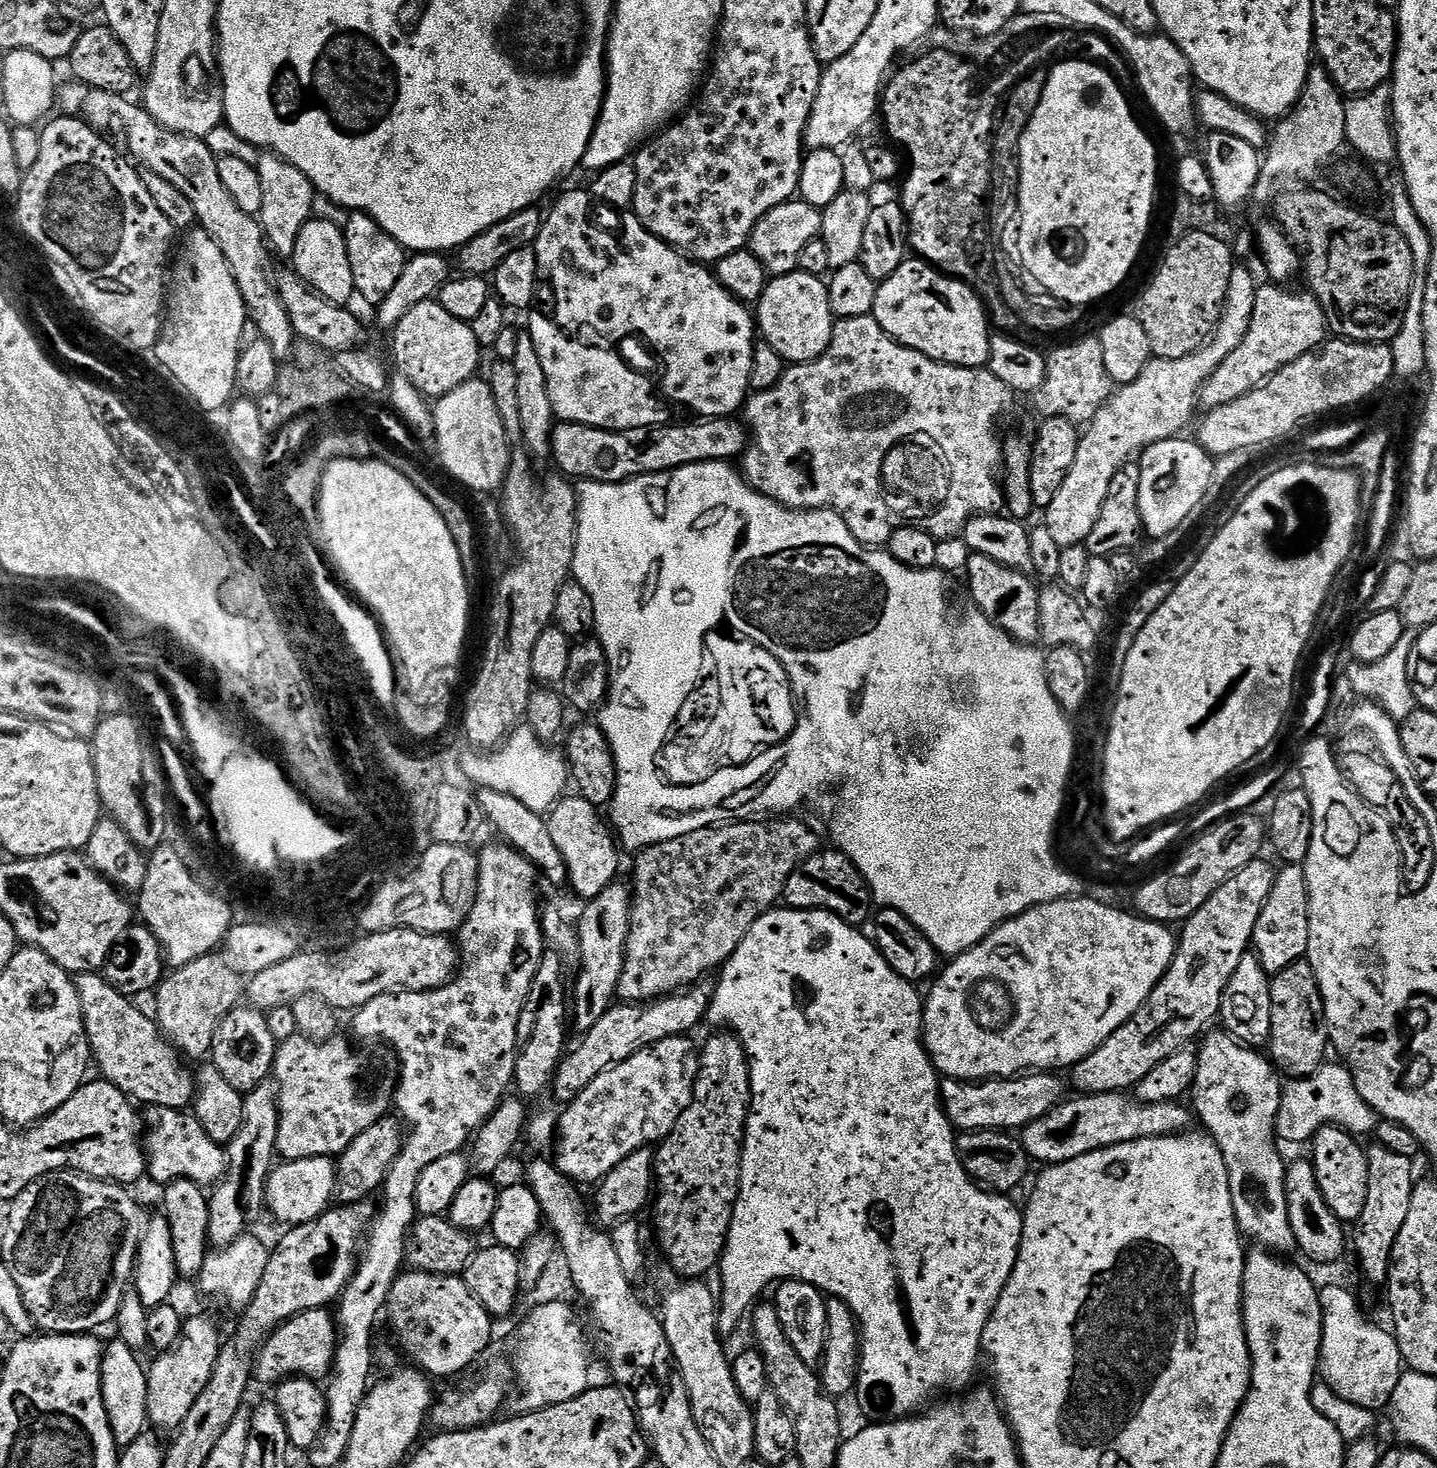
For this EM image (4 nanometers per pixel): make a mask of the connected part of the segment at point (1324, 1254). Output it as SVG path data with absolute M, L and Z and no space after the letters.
M1311 1159L1296 1160L1284 1169L1286 1182L1286 1210L1290 1214L1290 1230L1294 1230L1296 1248L1304 1251L1307 1259L1318 1262L1334 1262L1341 1259L1344 1253L1345 1221L1338 1219L1334 1210L1326 1206L1322 1198L1322 1186L1318 1186L1318 1174L1314 1174Z

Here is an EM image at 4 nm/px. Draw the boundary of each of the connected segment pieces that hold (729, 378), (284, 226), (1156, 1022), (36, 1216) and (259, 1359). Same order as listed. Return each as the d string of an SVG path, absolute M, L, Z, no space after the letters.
M587 191L562 193L553 202L552 209L546 212L534 245L540 275L545 281L548 279L548 284L556 295L556 309L553 310L552 317L540 316L537 320L530 321L526 324L526 331L532 336L534 350L538 350L542 370L546 370L546 390L550 390L553 413L561 421L570 424L589 424L595 428L613 430L659 428L661 424L669 423L671 416L668 415L672 412L672 404L681 404L682 407L697 412L697 417L700 418L728 418L739 413L750 395L750 372L754 366L754 350L758 343L758 324L753 309L729 294L711 267L693 260L680 249L650 234L650 230L642 226L635 214L629 215L629 220L625 222L624 237L621 240L612 232L603 232L592 221L593 204Z
M265 151L255 165L262 182L262 210L258 219L264 230L264 237L275 253L277 251L284 258L291 258L294 254L294 242L298 242L298 233L308 220L313 219L312 207L318 195L317 190L310 178L306 178L306 174L298 170L298 166L286 162L275 152Z
M1254 859L1245 868L1233 873L1191 917L1183 922L1178 932L1174 958L1166 974L1154 986L1150 998L1146 998L1140 1009L1121 1028L1114 1030L1114 1034L1110 1034L1110 1038L1106 1038L1106 1042L1102 1042L1102 1046L1094 1050L1094 1054L1072 1065L1070 1075L1077 1093L1135 1089L1136 1085L1142 1082L1142 1078L1146 1078L1146 1074L1150 1074L1150 1070L1158 1066L1158 1062L1170 1058L1170 1054L1174 1054L1180 1048L1189 1047L1209 1027L1207 1024L1219 1017L1226 986L1234 970L1238 970L1238 962L1242 962L1242 958L1250 951L1254 926L1258 926L1258 914L1262 914L1262 906L1266 906L1266 898L1270 898L1270 890L1274 890L1276 885L1277 865L1274 866L1264 859Z
M51 1172L34 1181L22 1194L18 1194L11 1201L8 1212L8 1225L4 1228L4 1252L2 1259L10 1266L14 1280L18 1282L20 1296L26 1302L32 1317L37 1321L37 1327L48 1334L92 1334L103 1324L111 1325L116 1319L118 1310L122 1306L122 1298L129 1292L130 1285L137 1271L137 1256L140 1243L147 1232L150 1221L149 1214L144 1213L144 1208L131 1196L129 1189L122 1184L113 1184L110 1180L96 1180L92 1176L85 1176L82 1172Z
M327 1307L306 1310L273 1329L255 1357L255 1379L271 1386L279 1385L282 1380L291 1380L293 1376L323 1381L333 1371L338 1347L338 1320L330 1312Z

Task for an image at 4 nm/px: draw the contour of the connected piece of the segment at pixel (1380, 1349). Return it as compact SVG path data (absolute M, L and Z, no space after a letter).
M1328 1286L1320 1291L1323 1310L1320 1338L1321 1379L1347 1402L1373 1412L1391 1403L1404 1373L1404 1363L1395 1335L1366 1320L1350 1288Z

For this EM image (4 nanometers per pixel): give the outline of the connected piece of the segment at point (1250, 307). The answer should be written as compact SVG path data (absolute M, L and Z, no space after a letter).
M1233 267L1230 274L1230 286L1226 286L1226 302L1220 315L1216 329L1209 334L1207 342L1201 348L1194 350L1192 356L1186 358L1151 359L1148 365L1134 378L1134 382L1119 385L1108 400L1094 414L1094 418L1083 429L1078 446L1078 455L1074 457L1074 466L1070 466L1070 474L1066 474L1066 482L1062 482L1054 502L1043 513L1042 524L1049 528L1058 546L1062 549L1075 544L1084 544L1090 530L1094 530L1094 522L1098 522L1098 514L1102 514L1102 502L1106 502L1106 493L1110 490L1110 481L1123 464L1129 463L1137 454L1149 448L1154 442L1170 440L1181 435L1180 432L1192 420L1192 415L1198 412L1200 391L1202 386L1242 346L1242 338L1246 338L1246 330L1250 330L1250 322L1254 318L1254 302L1258 281L1252 277L1248 268Z

